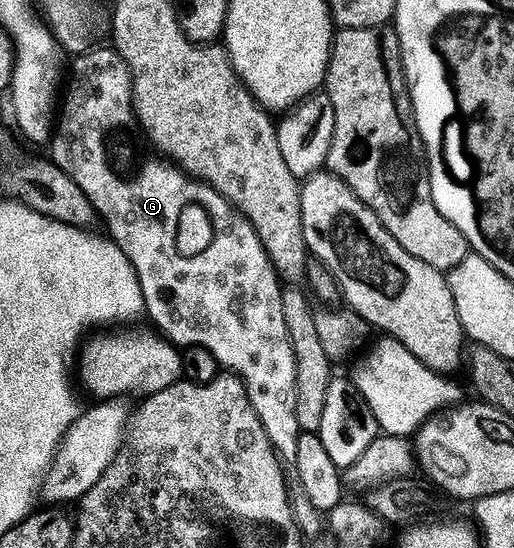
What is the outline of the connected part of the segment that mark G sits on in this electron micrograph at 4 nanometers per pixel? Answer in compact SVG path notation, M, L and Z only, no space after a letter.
M105 45L93 46L91 49L77 54L71 60L70 70L66 75L66 86L63 88L62 102L58 107L58 118L54 123L54 130L50 140L50 158L52 162L62 169L86 193L86 197L94 205L97 216L108 226L107 234L113 243L126 253L130 265L136 271L138 285L142 285L142 297L144 298L144 315L152 318L151 326L165 339L175 343L177 348L201 347L210 349L214 353L217 364L225 372L239 375L244 380L244 388L250 397L250 405L256 413L258 419L262 421L262 427L266 429L266 437L270 437L272 447L276 454L280 456L285 464L291 465L294 461L294 448L298 446L298 437L300 436L300 426L298 417L294 414L294 349L290 345L290 333L286 333L286 317L282 317L282 283L276 273L276 268L268 259L266 249L254 233L254 225L249 221L241 211L229 203L226 197L222 197L209 183L202 183L198 179L193 179L186 172L180 170L175 163L153 153L151 150L144 151L145 144L136 140L136 134L141 134L142 128L136 121L136 115L132 111L132 78L128 72L127 65L122 61L122 57L111 46Z

